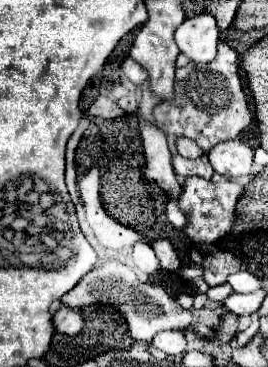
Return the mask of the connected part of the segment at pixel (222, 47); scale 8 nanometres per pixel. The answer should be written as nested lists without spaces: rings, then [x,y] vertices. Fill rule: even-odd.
[[[219,43],[219,53],[211,63],[189,63],[185,67],[179,67],[175,73],[175,101],[171,103],[159,103],[153,111],[155,115],[155,123],[159,129],[165,131],[167,135],[167,143],[169,143],[169,151],[173,155],[173,169],[177,175],[183,177],[203,177],[203,179],[211,179],[213,175],[213,167],[207,161],[207,151],[211,147],[215,147],[221,141],[227,139],[237,139],[239,133],[251,123],[251,113],[249,107],[245,105],[245,95],[243,95],[243,87],[241,87],[241,79],[239,79],[239,67],[237,67],[237,53],[227,45],[227,43]],[[177,97],[179,97],[179,109],[177,109]],[[201,109],[207,109],[201,113]],[[205,117],[213,117],[209,123],[205,123]],[[175,135],[185,135],[189,139],[193,139],[201,149],[203,155],[199,159],[185,159],[177,153],[175,149]]]

